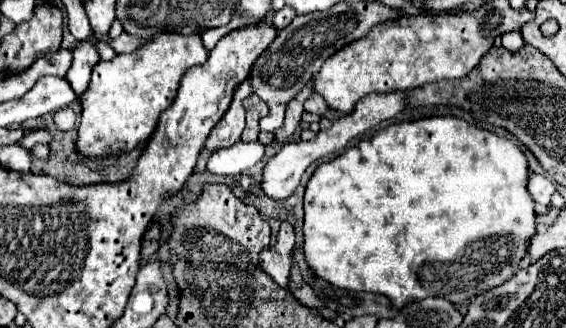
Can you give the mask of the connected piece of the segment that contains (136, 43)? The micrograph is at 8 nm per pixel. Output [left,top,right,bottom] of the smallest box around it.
[103,34,147,52]

